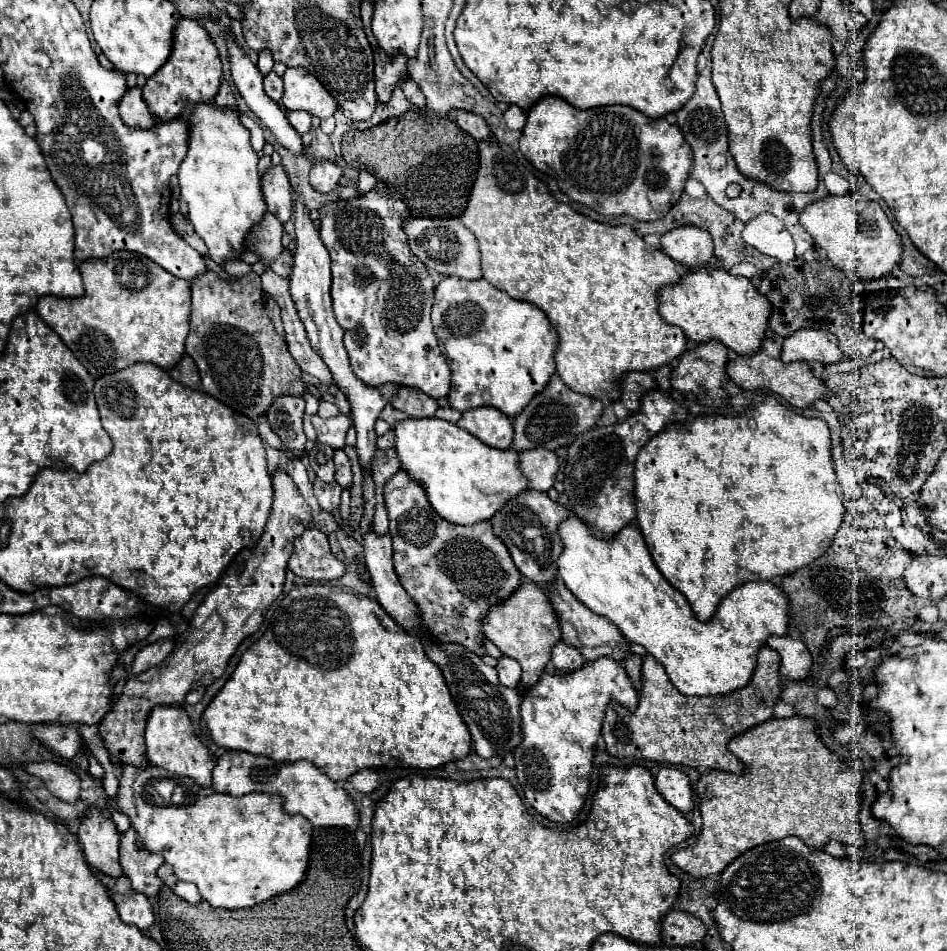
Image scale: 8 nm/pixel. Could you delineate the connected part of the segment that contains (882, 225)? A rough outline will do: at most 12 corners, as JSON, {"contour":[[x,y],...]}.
{"contour":[[860,193],[828,195],[800,225],[834,267],[892,273],[902,241]]}

